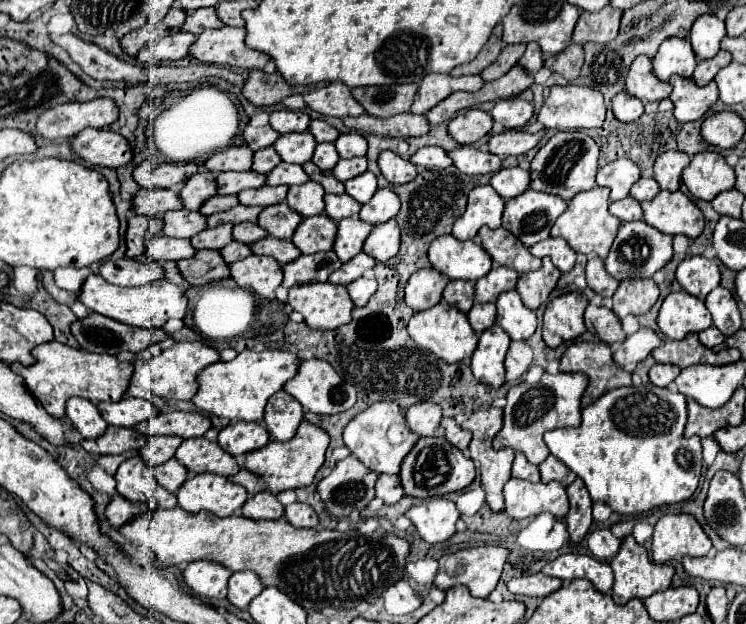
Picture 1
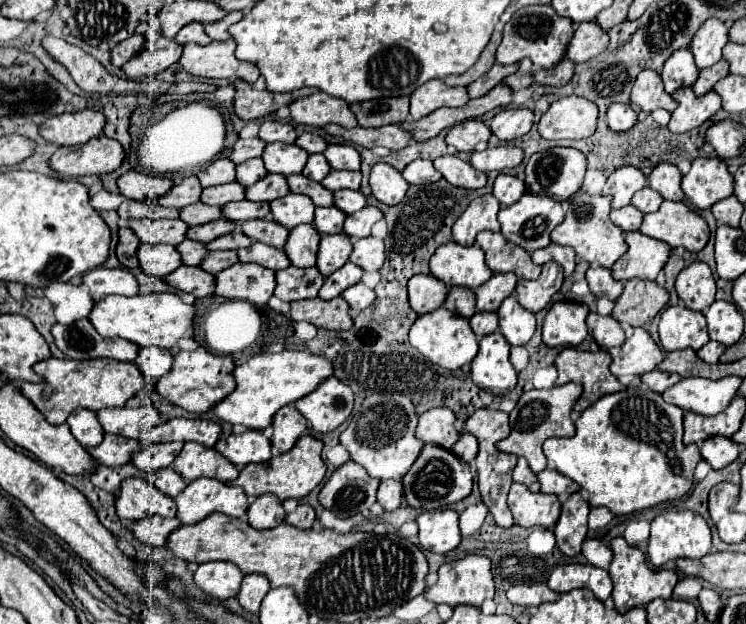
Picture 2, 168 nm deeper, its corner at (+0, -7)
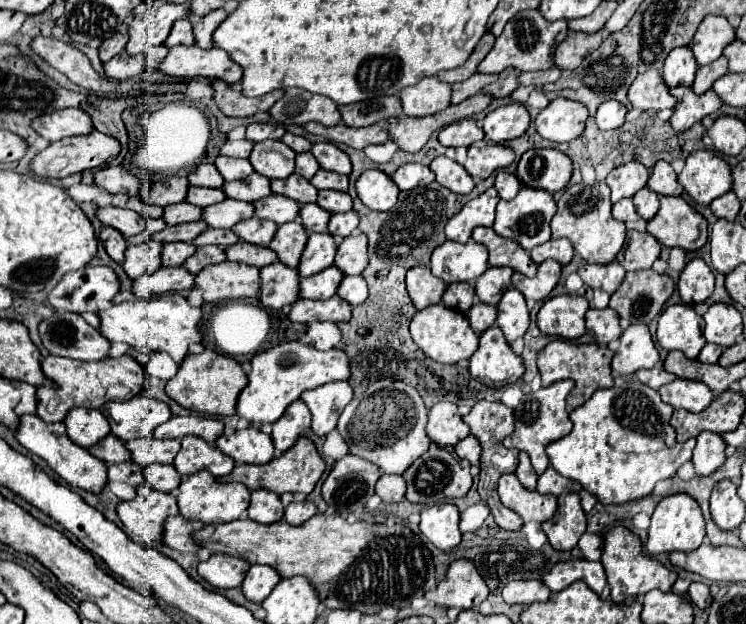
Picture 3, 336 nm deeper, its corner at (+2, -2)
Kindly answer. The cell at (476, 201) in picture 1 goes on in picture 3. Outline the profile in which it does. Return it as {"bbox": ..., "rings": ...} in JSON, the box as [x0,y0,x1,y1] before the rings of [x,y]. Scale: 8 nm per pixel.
{"bbox":[446,188,500,242],"rings":[[[488,188],[484,194],[470,200],[460,210],[460,214],[450,218],[450,222],[446,224],[446,238],[456,242],[468,242],[476,226],[492,226],[498,200],[500,196],[496,188]]]}

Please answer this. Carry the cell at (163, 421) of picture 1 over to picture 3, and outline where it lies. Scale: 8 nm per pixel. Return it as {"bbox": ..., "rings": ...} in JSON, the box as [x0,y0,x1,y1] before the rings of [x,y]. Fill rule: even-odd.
{"bbox":[154,416,224,444],"rings":[[[172,416],[168,422],[158,426],[154,430],[154,438],[182,438],[186,432],[194,432],[194,436],[214,444],[218,436],[222,436],[224,424],[218,418],[206,418],[206,416]],[[166,432],[178,432],[178,434],[166,434]]]}

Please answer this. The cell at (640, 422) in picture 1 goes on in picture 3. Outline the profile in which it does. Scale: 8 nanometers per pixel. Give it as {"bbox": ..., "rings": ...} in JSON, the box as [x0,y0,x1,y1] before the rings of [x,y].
{"bbox":[546,382,696,504],"rings":[[[630,382],[620,388],[612,386],[606,390],[598,390],[588,402],[570,412],[570,420],[574,424],[572,432],[552,442],[546,448],[546,454],[558,474],[580,482],[582,488],[598,496],[602,504],[624,504],[630,500],[640,500],[652,494],[656,482],[674,476],[674,472],[692,458],[696,440],[686,440],[684,444],[676,442],[676,432],[670,426],[672,412],[672,406],[660,400],[658,390],[652,390],[642,382]]]}

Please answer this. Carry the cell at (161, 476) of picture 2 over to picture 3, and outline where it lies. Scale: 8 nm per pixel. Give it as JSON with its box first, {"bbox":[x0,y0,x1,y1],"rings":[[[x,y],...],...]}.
{"bbox":[144,464,182,492],"rings":[[[150,464],[144,468],[144,484],[160,492],[172,492],[178,488],[182,476],[172,464]]]}

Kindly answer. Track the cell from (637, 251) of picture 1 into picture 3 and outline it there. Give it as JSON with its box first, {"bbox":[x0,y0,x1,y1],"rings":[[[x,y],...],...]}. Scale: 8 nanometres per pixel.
{"bbox":[618,230,660,270],"rings":[[[628,230],[624,248],[618,254],[618,262],[624,270],[642,270],[650,268],[660,256],[660,244],[648,232]]]}

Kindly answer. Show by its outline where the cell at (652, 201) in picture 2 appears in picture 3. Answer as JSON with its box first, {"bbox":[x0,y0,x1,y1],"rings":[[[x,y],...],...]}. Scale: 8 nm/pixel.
{"bbox":[634,188,660,222],"rings":[[[642,188],[640,192],[634,194],[634,206],[636,206],[638,216],[648,222],[648,220],[658,212],[658,206],[660,206],[658,194],[654,194],[654,192],[648,190],[648,188]]]}

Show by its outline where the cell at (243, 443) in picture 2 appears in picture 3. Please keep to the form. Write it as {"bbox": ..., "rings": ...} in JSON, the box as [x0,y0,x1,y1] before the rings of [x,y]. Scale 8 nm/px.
{"bbox":[216,428,274,464],"rings":[[[256,428],[236,430],[230,436],[220,436],[216,446],[236,460],[236,464],[266,464],[274,458],[274,444],[272,438]]]}

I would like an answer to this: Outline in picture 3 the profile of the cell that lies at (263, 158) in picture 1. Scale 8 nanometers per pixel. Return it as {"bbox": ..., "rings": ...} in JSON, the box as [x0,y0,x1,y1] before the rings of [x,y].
{"bbox":[214,156,254,182],"rings":[[[218,156],[214,160],[214,166],[216,166],[216,170],[222,174],[222,178],[226,182],[242,180],[242,178],[246,178],[246,176],[250,176],[254,172],[252,164],[248,160],[238,160],[238,158],[228,158],[228,156]]]}

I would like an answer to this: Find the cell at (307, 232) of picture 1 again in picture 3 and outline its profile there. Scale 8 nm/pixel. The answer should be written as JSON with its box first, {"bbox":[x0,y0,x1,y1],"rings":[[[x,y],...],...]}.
{"bbox":[270,220,308,268],"rings":[[[298,220],[286,222],[278,228],[274,240],[270,242],[270,250],[274,250],[278,254],[278,260],[290,268],[296,268],[302,256],[302,250],[306,246],[308,234],[306,230],[302,230]]]}

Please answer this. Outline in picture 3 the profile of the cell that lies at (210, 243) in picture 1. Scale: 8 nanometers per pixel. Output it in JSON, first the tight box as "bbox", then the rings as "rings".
{"bbox":[162,242,196,266],"rings":[[[172,242],[172,244],[164,244],[162,248],[162,266],[182,266],[182,262],[192,256],[196,250],[194,244],[186,244],[186,242]]]}

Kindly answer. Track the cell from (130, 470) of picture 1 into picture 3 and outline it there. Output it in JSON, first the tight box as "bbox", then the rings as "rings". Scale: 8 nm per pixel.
{"bbox":[118,486,178,544],"rings":[[[138,486],[134,500],[118,504],[118,516],[124,524],[124,532],[144,544],[162,542],[164,522],[170,516],[178,516],[176,498],[168,492],[152,490],[150,486]]]}

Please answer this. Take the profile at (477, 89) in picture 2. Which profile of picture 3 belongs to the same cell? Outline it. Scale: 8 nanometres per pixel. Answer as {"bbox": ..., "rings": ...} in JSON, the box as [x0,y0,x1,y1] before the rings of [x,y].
{"bbox":[450,72,496,104],"rings":[[[476,72],[468,80],[458,82],[458,84],[452,86],[452,100],[450,102],[458,104],[458,102],[462,102],[462,100],[466,100],[466,98],[470,98],[474,94],[478,94],[484,86],[488,86],[494,80],[496,80],[496,74],[478,74]]]}

